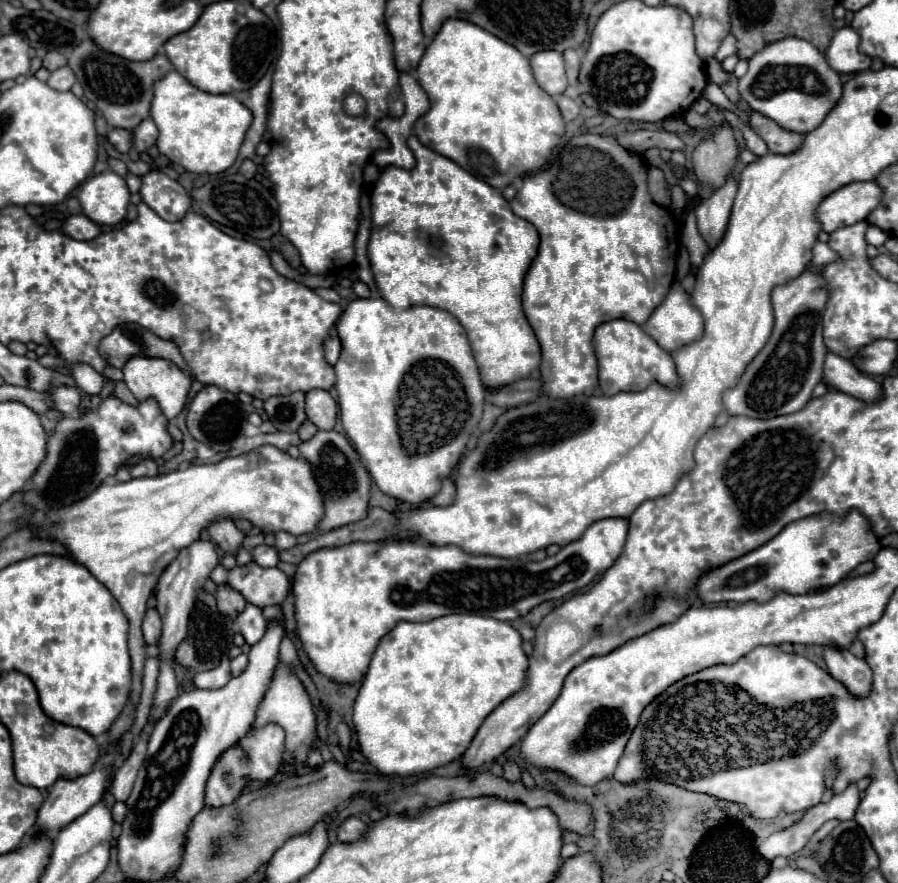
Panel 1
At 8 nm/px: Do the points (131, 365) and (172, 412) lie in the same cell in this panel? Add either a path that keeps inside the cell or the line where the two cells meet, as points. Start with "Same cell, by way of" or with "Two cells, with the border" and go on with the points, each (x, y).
Same cell, by way of (162, 391)

